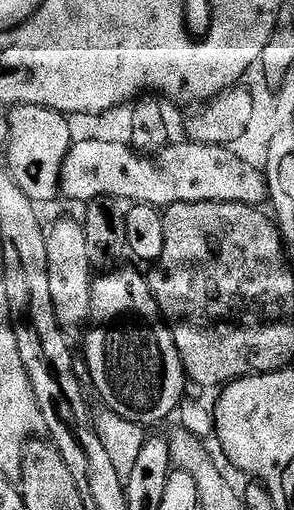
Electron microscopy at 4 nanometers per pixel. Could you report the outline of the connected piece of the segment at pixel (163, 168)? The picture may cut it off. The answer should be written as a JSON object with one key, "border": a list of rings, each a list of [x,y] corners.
{"border":[[[78,138],[70,147],[61,165],[62,196],[78,199],[81,205],[94,201],[114,201],[126,199],[126,204],[164,209],[176,203],[238,203],[248,207],[260,208],[266,202],[269,185],[264,170],[252,167],[245,159],[240,159],[228,146],[199,144],[190,141],[174,142],[161,151],[148,157],[137,154],[128,142],[108,143],[105,139]]]}

